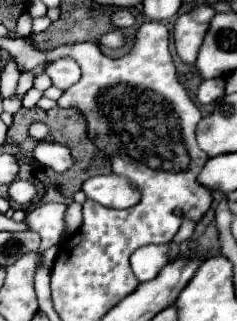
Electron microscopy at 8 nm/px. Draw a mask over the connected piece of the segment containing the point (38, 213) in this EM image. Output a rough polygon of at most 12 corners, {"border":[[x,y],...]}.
{"border":[[42,204],[26,214],[42,238],[38,254],[60,244],[66,204]]}

